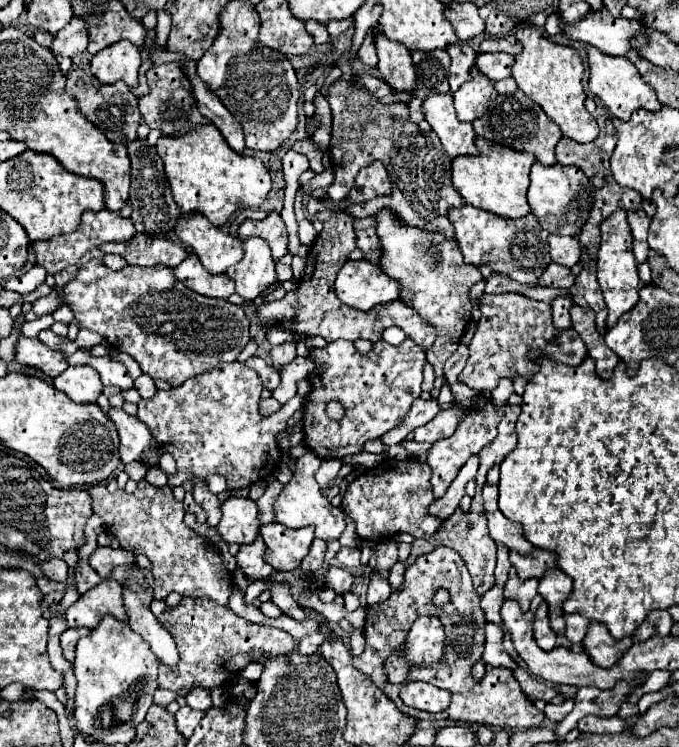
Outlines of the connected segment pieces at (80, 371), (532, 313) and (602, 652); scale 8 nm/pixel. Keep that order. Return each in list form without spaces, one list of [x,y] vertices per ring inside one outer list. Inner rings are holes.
[[[73,365],[53,379],[53,385],[75,403],[95,403],[103,393],[99,373],[91,365]]]
[[[501,293],[501,295],[483,295],[479,299],[479,307],[481,307],[481,319],[477,323],[477,331],[469,343],[469,359],[467,359],[467,367],[461,371],[459,379],[463,383],[467,383],[469,387],[477,389],[477,391],[493,391],[499,383],[501,377],[509,377],[513,379],[515,375],[523,375],[523,377],[531,377],[533,373],[537,373],[537,365],[529,365],[527,361],[527,351],[529,349],[540,349],[542,355],[540,357],[547,357],[555,359],[559,363],[565,365],[579,365],[585,357],[587,357],[587,349],[585,343],[571,328],[567,330],[555,329],[553,321],[551,321],[551,305],[543,303],[543,301],[535,301],[529,299],[525,295],[517,295],[517,293]],[[551,339],[557,339],[558,343],[551,343]]]
[[[591,621],[587,637],[583,639],[585,653],[597,663],[599,667],[611,667],[623,657],[623,651],[627,651],[633,645],[631,637],[615,639],[611,633],[607,633],[607,627],[599,621]]]

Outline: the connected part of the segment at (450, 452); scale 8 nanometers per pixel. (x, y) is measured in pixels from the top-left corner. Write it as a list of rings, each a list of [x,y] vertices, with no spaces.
[[[489,401],[483,409],[475,409],[475,407],[463,407],[463,419],[459,421],[455,433],[443,441],[433,443],[433,447],[429,449],[427,455],[427,463],[433,469],[433,477],[431,477],[431,487],[433,487],[433,495],[435,499],[443,497],[443,493],[447,491],[447,487],[451,485],[451,481],[457,477],[459,469],[465,465],[465,461],[479,453],[483,447],[491,445],[491,441],[495,441],[497,437],[497,425],[503,419],[503,409],[495,409],[495,405]]]

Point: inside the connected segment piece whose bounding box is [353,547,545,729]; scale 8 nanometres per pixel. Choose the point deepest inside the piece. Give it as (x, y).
(496, 700)

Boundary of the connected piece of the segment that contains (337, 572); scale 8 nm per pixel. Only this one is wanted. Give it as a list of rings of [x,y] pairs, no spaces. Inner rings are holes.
[[[329,567],[325,575],[325,587],[331,587],[335,593],[347,593],[351,589],[351,573],[343,567]]]

